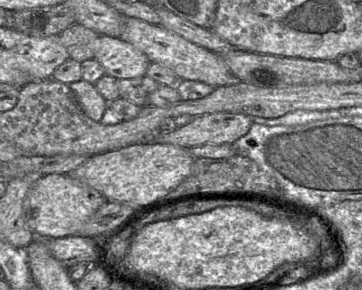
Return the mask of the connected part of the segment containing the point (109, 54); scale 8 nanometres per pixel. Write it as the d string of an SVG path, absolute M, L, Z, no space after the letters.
M107 35L96 40L94 58L104 67L105 74L117 79L132 79L146 74L151 61L129 42Z

